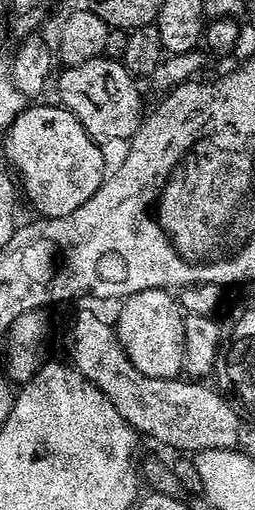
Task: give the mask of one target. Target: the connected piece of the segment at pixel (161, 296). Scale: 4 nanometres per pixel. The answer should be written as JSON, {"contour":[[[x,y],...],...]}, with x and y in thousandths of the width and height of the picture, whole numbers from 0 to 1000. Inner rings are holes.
{"contour":[[[573,567],[510,575],[463,592],[467,616],[443,622],[459,665],[506,696],[522,720],[600,743],[690,743],[722,729],[733,704],[725,612],[682,573]]]}

